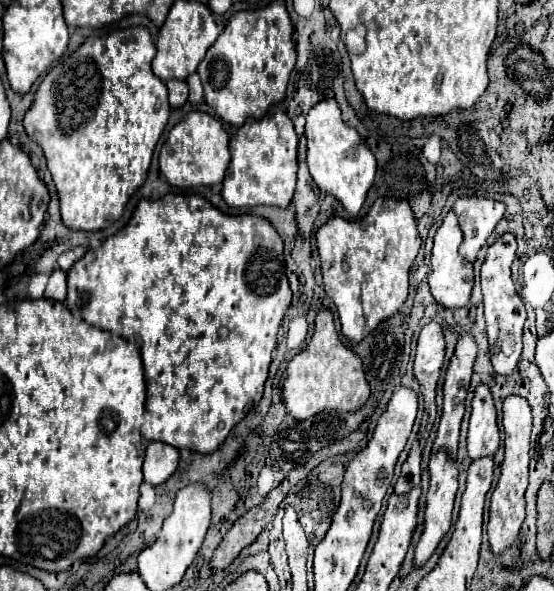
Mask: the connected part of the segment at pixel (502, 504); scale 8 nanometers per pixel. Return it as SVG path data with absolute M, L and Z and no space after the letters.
M508 395L504 399L504 445L506 445L506 453L504 453L504 463L502 463L502 473L498 479L498 485L490 497L490 521L488 521L488 539L490 539L490 547L492 553L500 555L504 553L506 547L510 547L514 543L514 539L520 533L520 527L526 519L526 487L528 487L528 453L530 453L530 429L532 429L532 411L530 405L524 397L520 395Z

